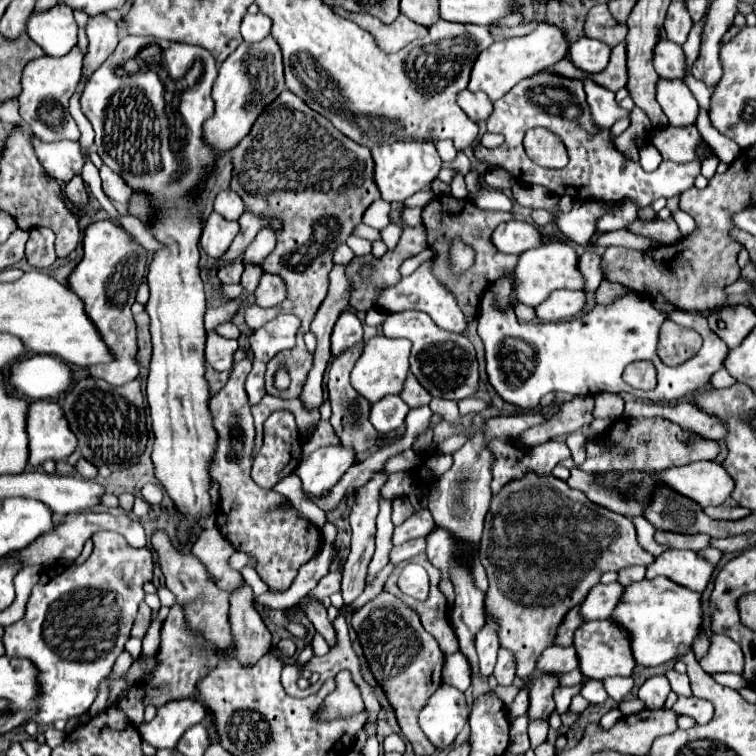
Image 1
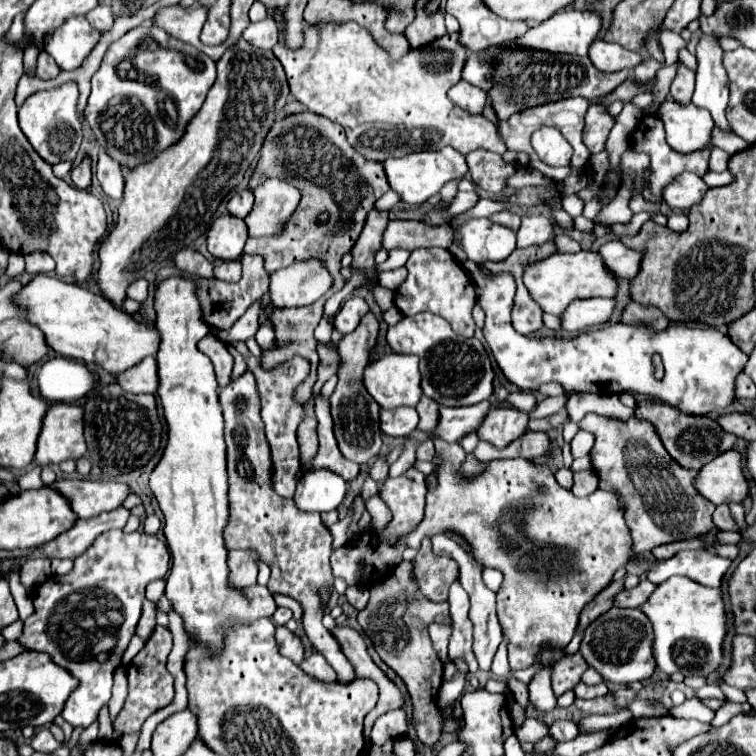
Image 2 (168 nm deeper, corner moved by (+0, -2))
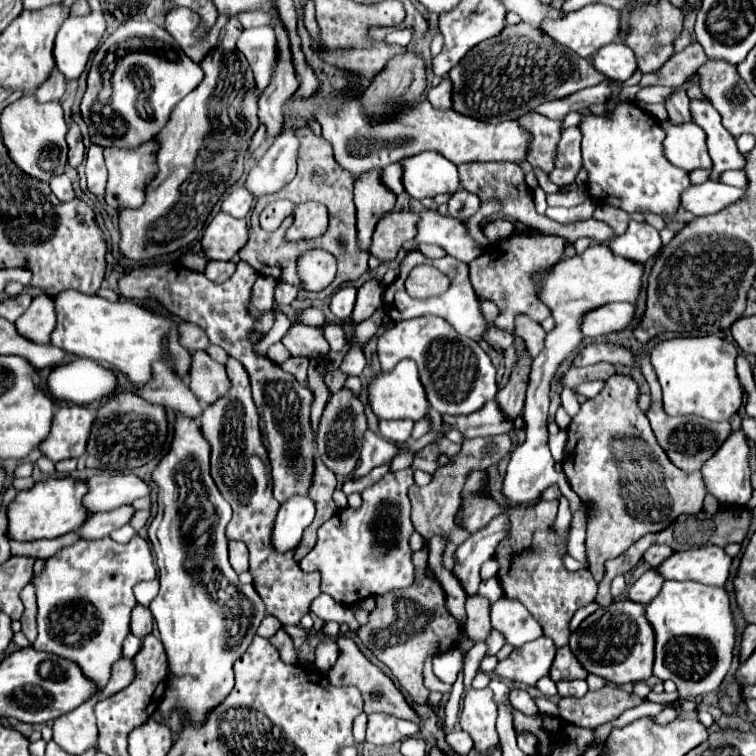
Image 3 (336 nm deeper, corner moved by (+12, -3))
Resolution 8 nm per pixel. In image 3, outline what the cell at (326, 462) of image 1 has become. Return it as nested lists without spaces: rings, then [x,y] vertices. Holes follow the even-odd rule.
[[[294,496],[286,500],[276,516],[274,530],[272,530],[272,546],[276,552],[294,550],[300,540],[302,532],[310,526],[314,518],[314,502],[308,496]]]

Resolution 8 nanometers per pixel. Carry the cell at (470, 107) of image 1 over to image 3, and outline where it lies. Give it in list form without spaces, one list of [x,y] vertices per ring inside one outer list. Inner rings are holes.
[[[444,78],[438,86],[430,88],[426,98],[430,100],[430,104],[434,108],[442,108],[442,110],[452,108],[452,82],[448,78]]]

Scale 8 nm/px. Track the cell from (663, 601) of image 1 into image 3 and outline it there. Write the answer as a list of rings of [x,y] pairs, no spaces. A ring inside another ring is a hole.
[[[666,580],[656,600],[646,606],[646,616],[656,632],[654,676],[660,680],[674,680],[678,686],[678,700],[714,692],[730,670],[736,646],[736,622],[728,592],[698,582]]]

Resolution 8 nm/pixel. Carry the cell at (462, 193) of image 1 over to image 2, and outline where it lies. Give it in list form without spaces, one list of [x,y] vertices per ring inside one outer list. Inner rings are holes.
[[[458,191],[458,193],[456,193],[456,197],[452,199],[450,207],[448,207],[448,215],[450,215],[450,217],[454,217],[454,215],[460,215],[460,213],[464,213],[464,211],[472,209],[472,207],[476,205],[476,201],[478,201],[478,199],[480,199],[480,195],[478,195],[476,191],[472,191],[472,193]]]

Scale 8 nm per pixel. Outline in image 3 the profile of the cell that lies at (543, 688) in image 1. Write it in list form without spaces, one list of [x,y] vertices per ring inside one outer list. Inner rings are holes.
[[[568,646],[558,648],[554,664],[550,668],[550,678],[556,680],[576,680],[576,678],[586,678],[588,672],[582,668],[582,664],[576,660],[572,650]]]

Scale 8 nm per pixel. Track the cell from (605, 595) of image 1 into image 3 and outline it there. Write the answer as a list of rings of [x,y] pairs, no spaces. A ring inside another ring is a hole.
[[[650,568],[650,570],[646,570],[646,572],[630,586],[628,598],[646,606],[646,604],[650,604],[650,602],[658,596],[662,584],[664,584],[662,574],[656,572],[656,568]]]

